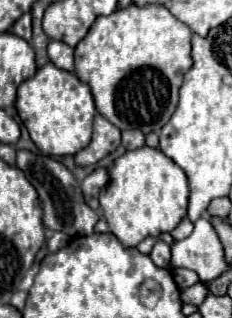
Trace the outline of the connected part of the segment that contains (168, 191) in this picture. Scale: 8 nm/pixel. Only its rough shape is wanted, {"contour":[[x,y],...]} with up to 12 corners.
{"contour":[[142,147],[114,161],[100,209],[124,247],[186,217],[186,173]]}

